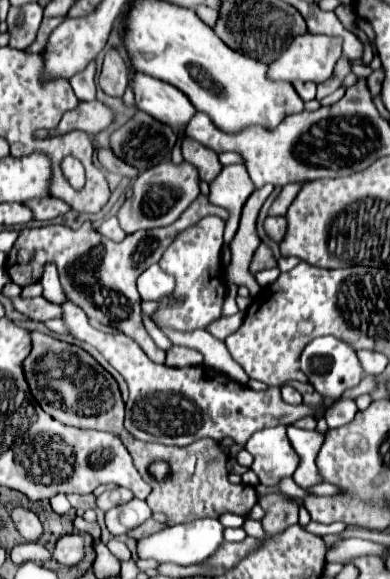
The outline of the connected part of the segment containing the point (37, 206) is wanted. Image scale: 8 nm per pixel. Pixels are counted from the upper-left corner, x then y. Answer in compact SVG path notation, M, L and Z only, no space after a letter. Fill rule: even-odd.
M56 197L32 199L24 205L28 205L34 211L34 219L40 219L40 221L48 221L48 219L54 219L54 217L64 215L64 213L70 211L70 205L64 203L62 199L56 199Z

